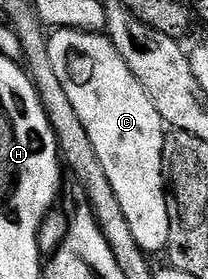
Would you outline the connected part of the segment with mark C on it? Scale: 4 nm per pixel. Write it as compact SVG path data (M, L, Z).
M75 28L55 29L48 36L48 53L50 66L54 66L54 74L58 77L58 82L62 82L62 90L66 90L82 126L86 126L86 134L90 134L90 143L98 153L98 162L102 162L102 170L106 170L110 186L114 186L114 194L122 206L122 214L126 214L126 222L130 222L134 242L138 242L138 246L146 253L163 253L170 238L168 193L164 179L166 125L154 102L150 102L150 94L142 90L138 78L134 78L122 54L118 54L107 35L100 32L77 32Z

